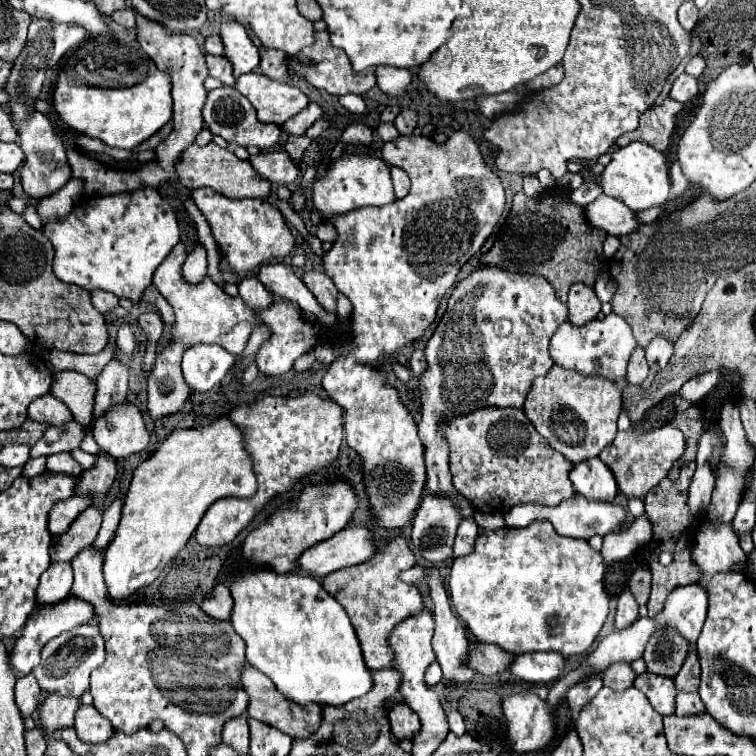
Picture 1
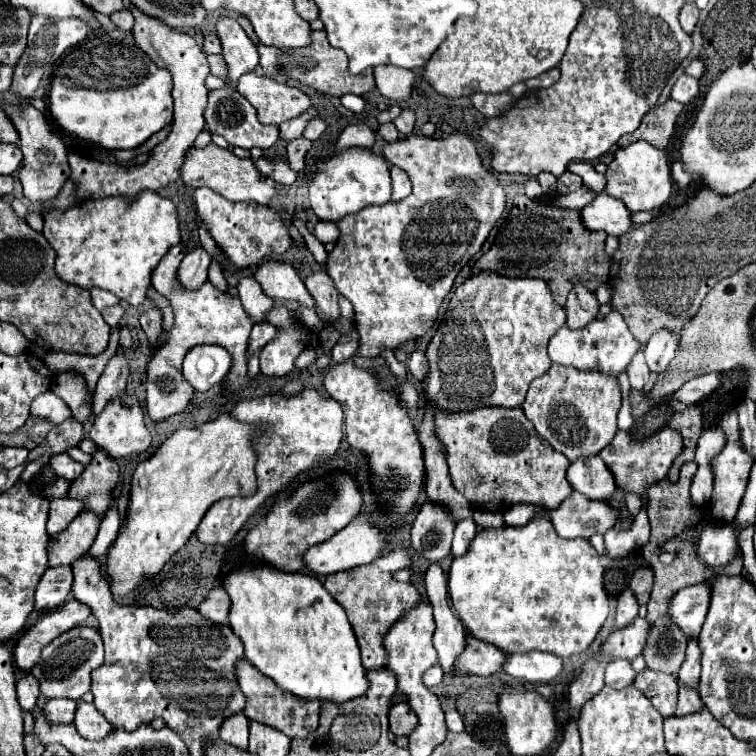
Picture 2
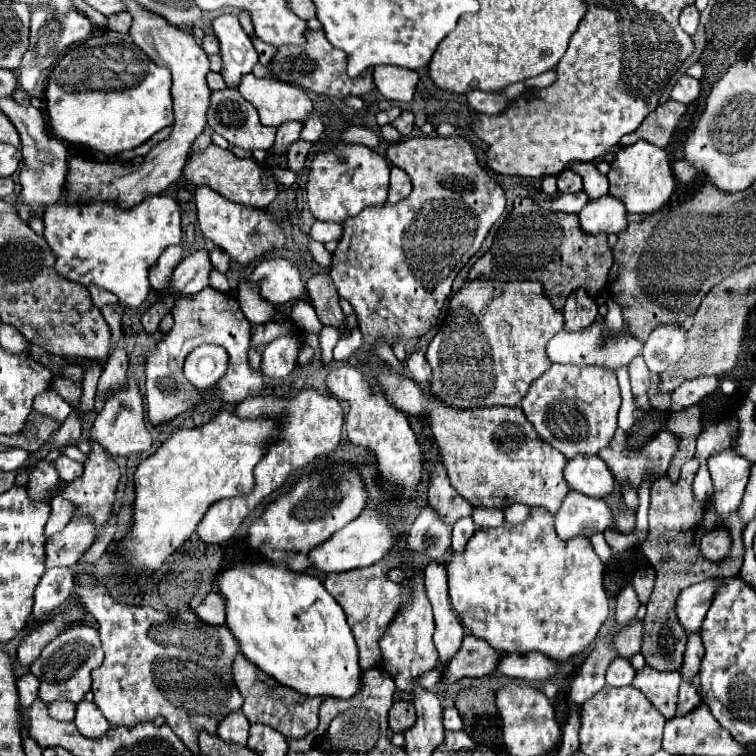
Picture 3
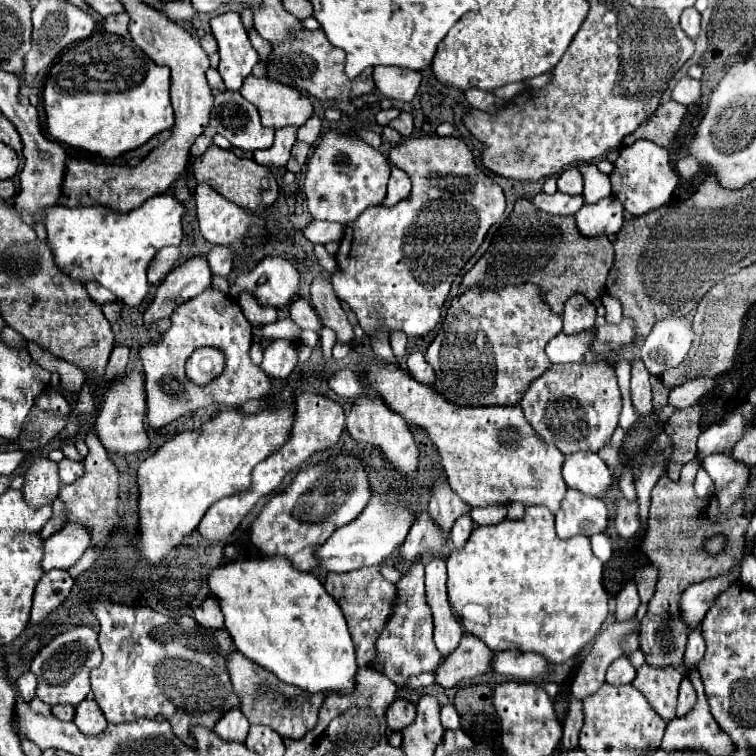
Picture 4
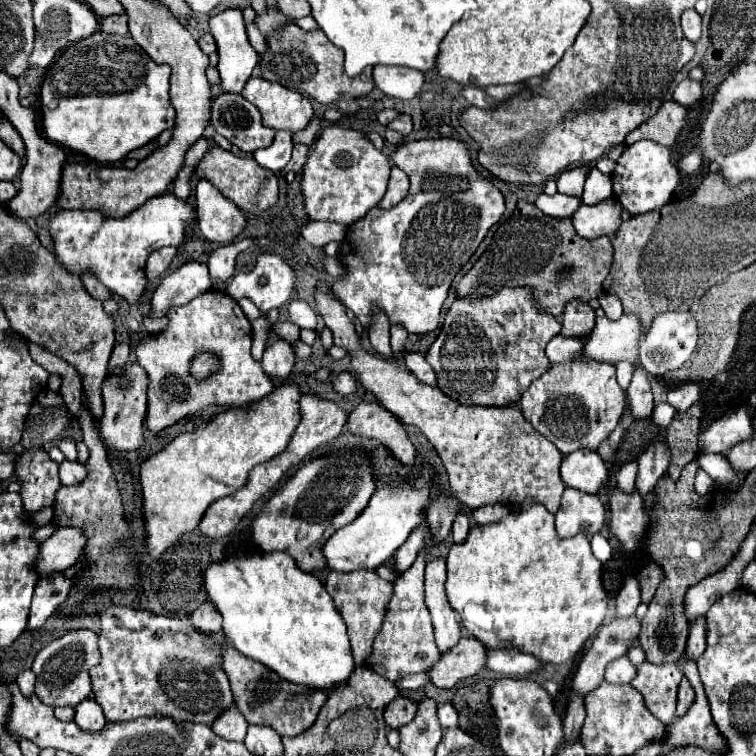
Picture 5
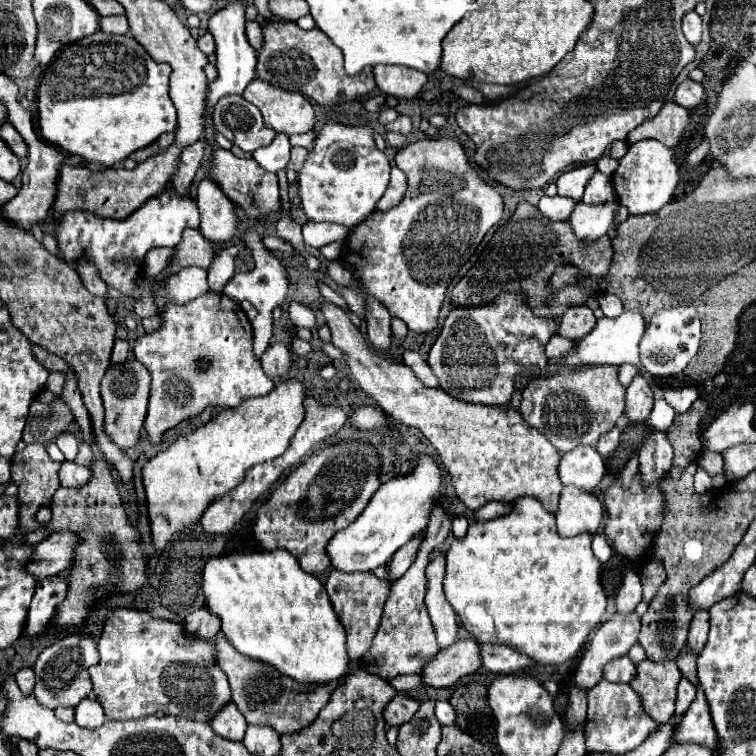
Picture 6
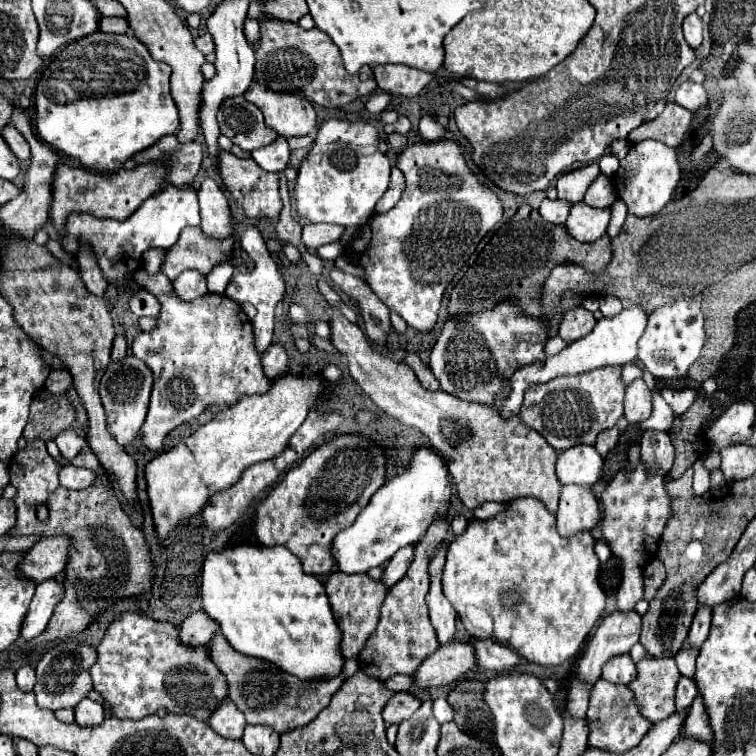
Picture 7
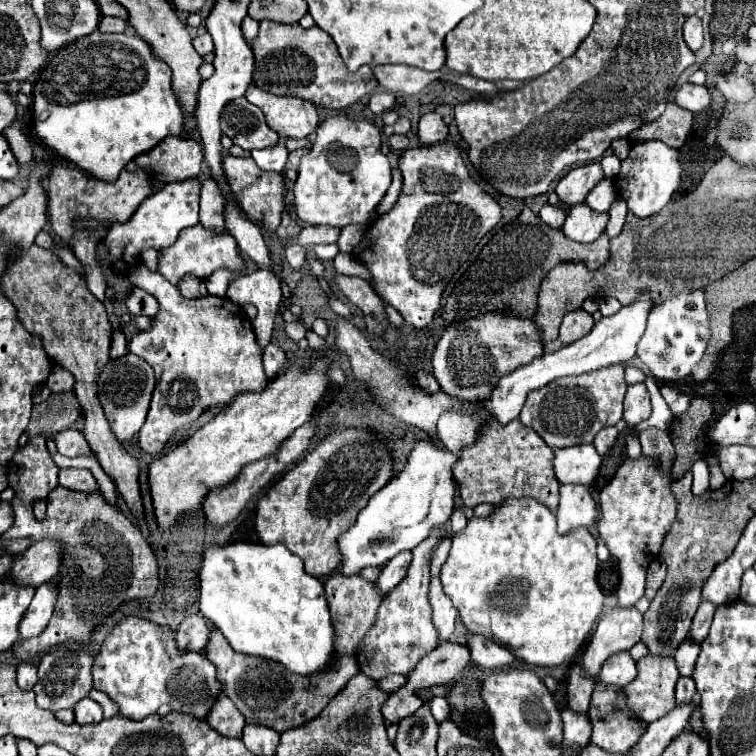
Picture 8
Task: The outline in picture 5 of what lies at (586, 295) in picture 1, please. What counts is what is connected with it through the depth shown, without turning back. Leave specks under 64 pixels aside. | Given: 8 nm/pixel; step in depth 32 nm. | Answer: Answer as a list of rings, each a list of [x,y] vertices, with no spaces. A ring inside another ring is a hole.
[[[570,300],[562,314],[562,334],[564,336],[590,334],[590,330],[594,328],[594,318],[596,318],[594,308],[588,302]]]

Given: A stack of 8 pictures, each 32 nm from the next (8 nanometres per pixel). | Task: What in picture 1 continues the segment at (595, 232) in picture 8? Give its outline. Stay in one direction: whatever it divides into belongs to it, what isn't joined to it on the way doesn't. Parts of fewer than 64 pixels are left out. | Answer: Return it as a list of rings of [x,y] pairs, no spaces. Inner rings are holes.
[[[606,194],[586,206],[586,218],[594,228],[602,228],[618,238],[634,232],[640,226],[636,212],[632,212],[620,200],[608,198]]]

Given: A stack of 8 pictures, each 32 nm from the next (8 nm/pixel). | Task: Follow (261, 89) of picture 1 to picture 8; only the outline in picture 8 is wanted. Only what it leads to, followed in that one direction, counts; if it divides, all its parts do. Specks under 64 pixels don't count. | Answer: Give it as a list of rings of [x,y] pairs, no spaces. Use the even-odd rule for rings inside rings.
[[[254,84],[246,90],[246,100],[264,112],[266,124],[282,138],[306,138],[318,126],[318,112],[308,100],[296,96],[274,96]]]

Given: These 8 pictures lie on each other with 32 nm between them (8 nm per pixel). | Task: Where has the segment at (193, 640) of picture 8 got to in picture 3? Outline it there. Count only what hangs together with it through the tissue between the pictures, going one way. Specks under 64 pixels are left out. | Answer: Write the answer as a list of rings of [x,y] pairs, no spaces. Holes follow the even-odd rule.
[[[212,590],[206,596],[206,600],[196,608],[196,614],[204,622],[208,622],[212,626],[222,626],[222,624],[226,624],[226,610],[224,610],[224,606],[226,606],[224,594],[218,592],[218,590]]]

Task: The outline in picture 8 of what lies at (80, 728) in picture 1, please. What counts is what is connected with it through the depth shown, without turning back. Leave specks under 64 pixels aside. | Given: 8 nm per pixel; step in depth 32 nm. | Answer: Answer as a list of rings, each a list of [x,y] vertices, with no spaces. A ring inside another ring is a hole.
[[[84,698],[74,706],[74,714],[76,714],[76,722],[80,726],[98,724],[102,720],[102,706],[90,698]]]

